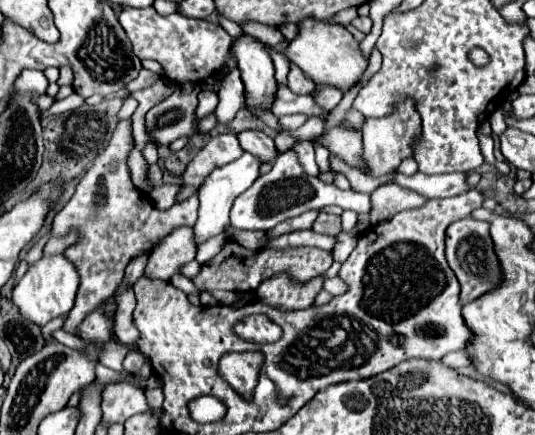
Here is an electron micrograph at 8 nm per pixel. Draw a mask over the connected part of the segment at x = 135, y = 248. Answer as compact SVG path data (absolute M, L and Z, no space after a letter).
M132 118L120 120L118 128L102 154L96 156L94 164L80 178L74 196L68 204L54 216L52 236L62 238L68 232L76 230L80 234L78 242L64 250L64 256L76 264L76 272L80 272L80 288L76 292L74 308L68 312L62 330L78 336L80 322L98 308L98 304L112 296L122 282L124 268L130 260L150 254L174 228L192 226L198 216L198 200L190 196L188 200L176 202L168 210L158 210L146 196L138 192L132 184L128 164L128 154L132 150Z

